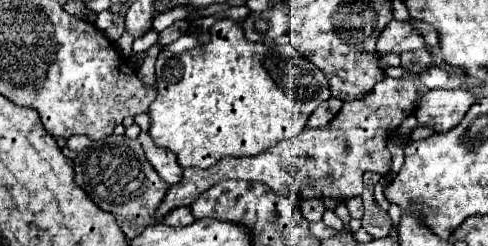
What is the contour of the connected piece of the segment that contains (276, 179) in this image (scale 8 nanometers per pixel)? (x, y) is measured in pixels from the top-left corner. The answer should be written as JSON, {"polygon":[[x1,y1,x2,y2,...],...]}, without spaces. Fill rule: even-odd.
{"polygon":[[384,76,376,88,372,88,372,96,364,100,344,102,336,120,324,128,306,128,300,136,282,140,268,152,250,158,226,158,220,164,214,164,208,170,202,168,184,168,182,180,172,184,154,214,154,220,160,222,170,210,188,206,196,196,208,190,212,184,218,184,218,178,228,180,246,180,246,182,262,182,270,186,276,194,292,196,292,198,352,198,360,196,364,190,362,174,366,170,376,170,378,174,386,174,390,170,390,152,386,148,386,140,390,134,408,118,416,108,418,92,402,85,402,79]]}

